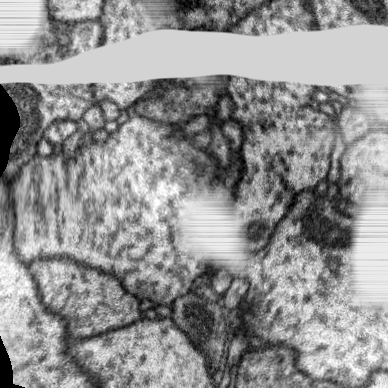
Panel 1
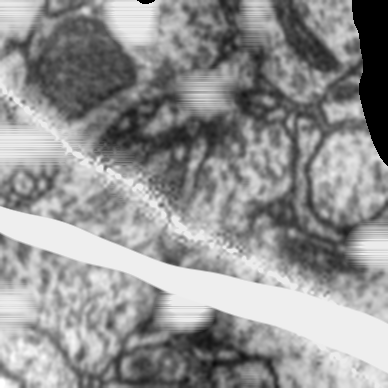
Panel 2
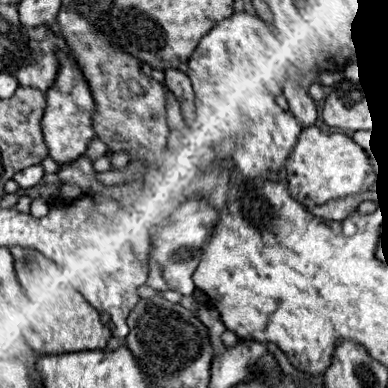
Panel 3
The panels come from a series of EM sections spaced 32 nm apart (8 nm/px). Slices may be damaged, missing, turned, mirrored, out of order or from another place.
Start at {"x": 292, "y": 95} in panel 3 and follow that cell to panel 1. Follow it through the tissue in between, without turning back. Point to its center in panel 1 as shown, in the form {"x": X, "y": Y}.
{"x": 352, "y": 121}

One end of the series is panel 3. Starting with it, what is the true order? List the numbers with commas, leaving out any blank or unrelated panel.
3, 1, 2

